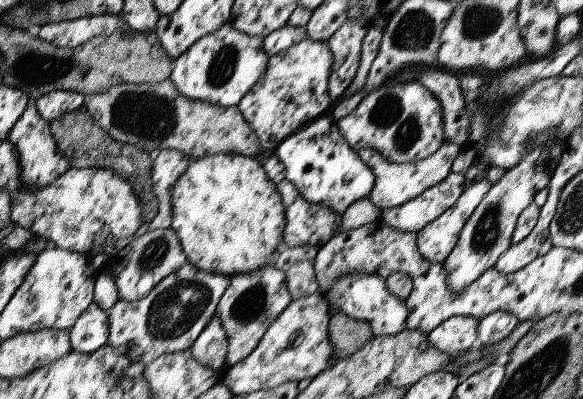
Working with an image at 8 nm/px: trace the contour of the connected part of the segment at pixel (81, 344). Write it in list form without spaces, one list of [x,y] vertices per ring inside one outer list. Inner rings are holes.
[[[95,302],[77,320],[76,326],[69,330],[72,338],[72,350],[84,354],[96,352],[110,338],[108,312]]]

